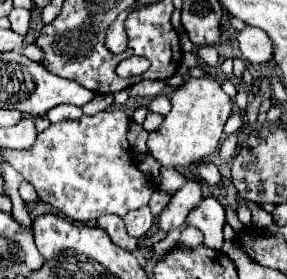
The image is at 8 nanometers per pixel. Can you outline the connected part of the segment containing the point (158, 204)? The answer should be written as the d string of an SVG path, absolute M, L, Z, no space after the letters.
M156 190L156 192L152 194L150 202L148 202L148 206L150 206L150 210L152 210L154 218L158 218L158 214L166 208L166 204L168 204L168 196L166 196L166 194L162 194L162 190Z

